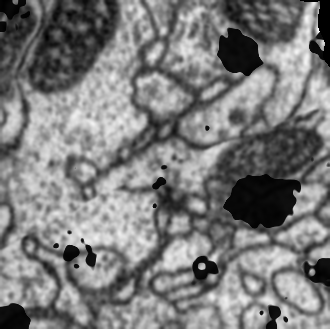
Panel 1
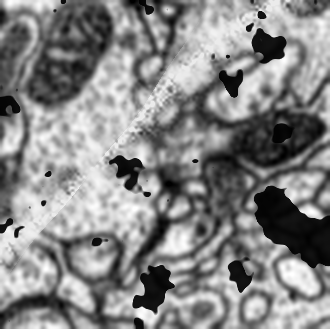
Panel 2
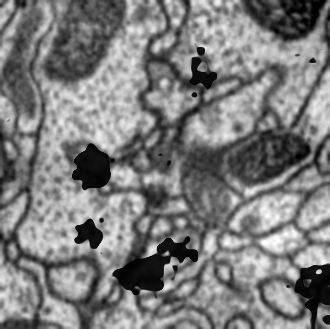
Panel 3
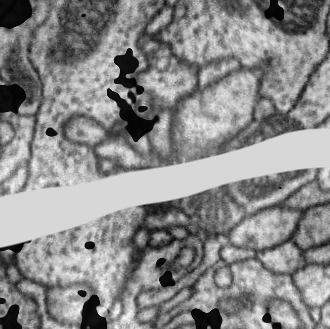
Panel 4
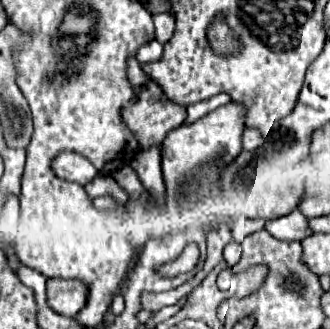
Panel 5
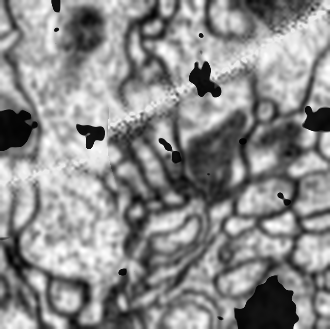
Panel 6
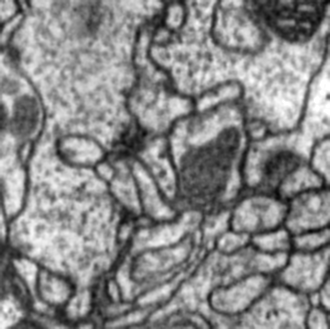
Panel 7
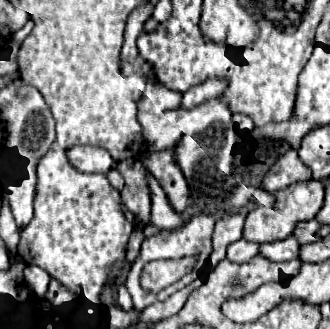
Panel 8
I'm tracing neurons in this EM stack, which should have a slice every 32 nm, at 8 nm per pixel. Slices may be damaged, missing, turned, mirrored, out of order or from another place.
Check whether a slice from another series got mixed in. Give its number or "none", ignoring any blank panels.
none

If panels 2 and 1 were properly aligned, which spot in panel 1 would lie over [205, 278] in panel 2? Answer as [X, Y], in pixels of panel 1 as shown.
[204, 292]

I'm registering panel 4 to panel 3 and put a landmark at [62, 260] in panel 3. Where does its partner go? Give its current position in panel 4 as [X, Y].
[64, 281]

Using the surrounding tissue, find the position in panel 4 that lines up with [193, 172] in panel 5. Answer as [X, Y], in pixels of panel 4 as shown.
[203, 146]

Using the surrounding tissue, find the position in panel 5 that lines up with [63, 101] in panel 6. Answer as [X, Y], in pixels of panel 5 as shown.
[57, 98]

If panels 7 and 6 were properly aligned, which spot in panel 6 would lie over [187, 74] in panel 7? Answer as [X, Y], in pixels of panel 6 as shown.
[179, 66]

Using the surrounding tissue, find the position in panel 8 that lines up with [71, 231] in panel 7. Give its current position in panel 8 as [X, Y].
[82, 240]

